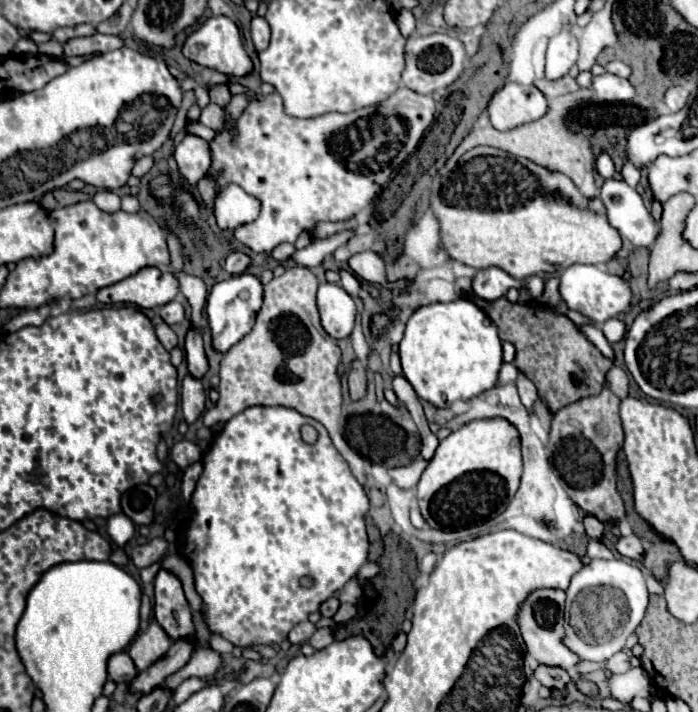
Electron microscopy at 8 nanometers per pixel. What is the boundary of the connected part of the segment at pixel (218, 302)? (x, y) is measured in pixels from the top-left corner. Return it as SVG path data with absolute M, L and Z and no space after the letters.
M251 274L231 276L229 280L217 282L211 288L211 292L207 296L207 316L209 316L213 346L217 352L225 354L231 346L235 346L241 338L245 338L245 334L251 332L251 328L255 324L255 316L261 308L261 302L263 302L263 286Z

